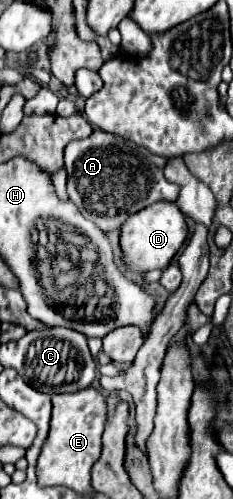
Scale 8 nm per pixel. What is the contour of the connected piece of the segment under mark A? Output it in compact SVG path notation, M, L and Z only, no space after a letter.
M95 129L87 139L71 141L65 147L67 195L85 219L91 219L107 233L119 229L129 215L155 201L177 201L181 187L165 179L165 165L165 157L153 155L145 147L135 147L123 137Z

